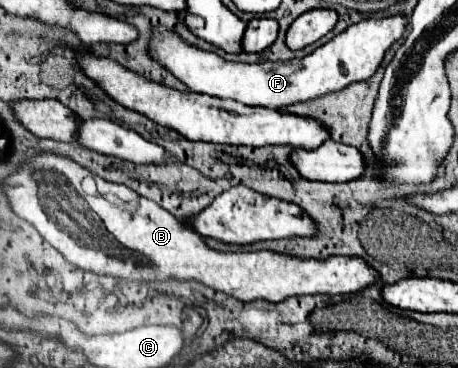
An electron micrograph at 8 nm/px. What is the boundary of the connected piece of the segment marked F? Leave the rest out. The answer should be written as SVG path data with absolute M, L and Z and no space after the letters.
M389 17L389 19L369 19L347 27L343 33L333 37L323 47L315 49L311 55L303 59L289 59L289 61L275 61L275 63L233 63L225 61L215 53L201 51L197 47L187 45L163 27L159 27L151 41L151 55L167 65L175 77L179 77L191 91L213 95L219 99L233 99L243 105L259 105L269 109L283 109L287 105L299 101L311 101L327 93L335 93L345 89L351 83L365 81L375 75L381 67L387 49L401 39L407 21L403 17Z

